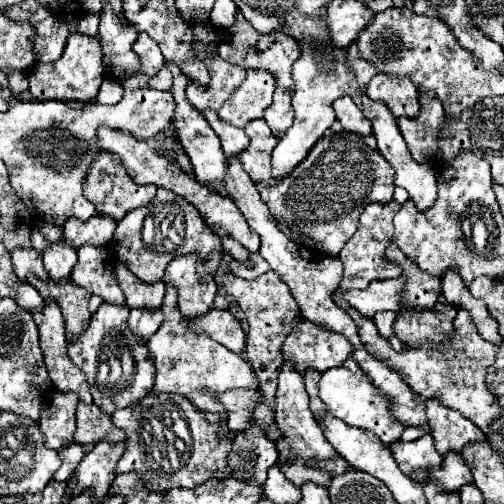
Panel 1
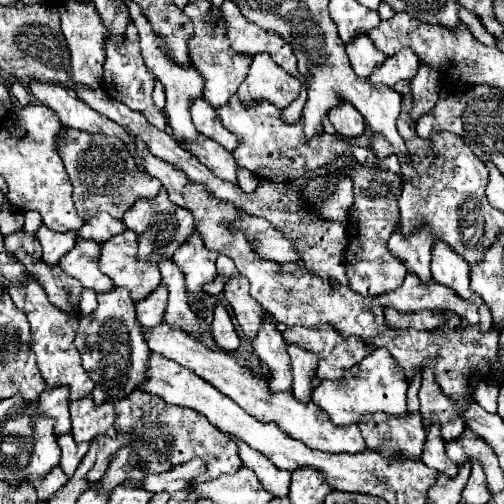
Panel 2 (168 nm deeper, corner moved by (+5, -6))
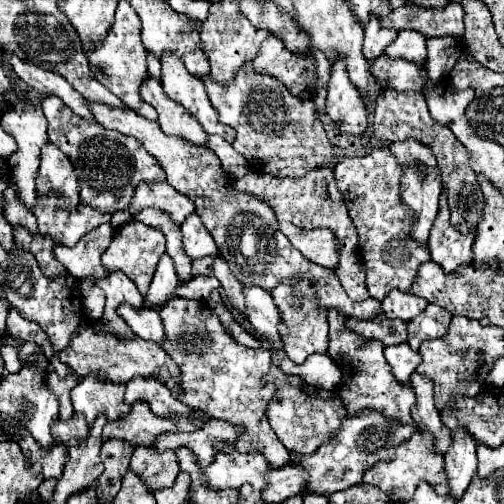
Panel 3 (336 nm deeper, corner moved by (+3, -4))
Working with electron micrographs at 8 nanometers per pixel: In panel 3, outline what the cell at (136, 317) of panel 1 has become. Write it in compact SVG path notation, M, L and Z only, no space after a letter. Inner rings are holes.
M164 254L158 262L158 268L156 268L156 274L154 274L154 280L150 284L150 290L144 298L144 306L148 308L160 308L164 306L172 292L176 290L178 286L178 278L176 278L176 270L172 266L172 260Z

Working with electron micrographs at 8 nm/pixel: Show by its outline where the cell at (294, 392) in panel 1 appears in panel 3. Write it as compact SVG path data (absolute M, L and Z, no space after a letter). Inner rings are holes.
M246 286L244 290L246 302L248 302L248 322L252 324L256 336L262 342L268 342L272 350L282 350L284 342L278 332L280 326L280 312L272 300L270 294L264 294L258 286Z

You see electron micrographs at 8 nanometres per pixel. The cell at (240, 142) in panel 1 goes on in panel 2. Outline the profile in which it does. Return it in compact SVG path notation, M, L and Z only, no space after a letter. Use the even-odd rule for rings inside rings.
M204 98L192 100L190 114L192 114L192 122L194 122L196 130L202 132L204 136L222 144L228 152L232 152L238 146L238 138L222 126L220 118L216 116L216 110L210 104L206 104Z

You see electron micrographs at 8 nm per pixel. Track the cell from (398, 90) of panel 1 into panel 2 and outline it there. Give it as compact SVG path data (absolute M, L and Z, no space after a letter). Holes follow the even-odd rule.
M404 48L402 52L396 52L394 56L388 56L384 64L374 68L370 80L372 84L384 84L394 86L398 80L412 80L418 72L418 58L410 48Z

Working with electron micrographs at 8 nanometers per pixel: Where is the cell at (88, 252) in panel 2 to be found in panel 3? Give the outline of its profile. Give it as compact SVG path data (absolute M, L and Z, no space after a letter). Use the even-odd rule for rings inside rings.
M100 224L98 228L90 230L84 238L80 238L74 248L56 246L54 254L74 278L104 278L108 272L100 264L100 256L110 246L112 236L112 226Z

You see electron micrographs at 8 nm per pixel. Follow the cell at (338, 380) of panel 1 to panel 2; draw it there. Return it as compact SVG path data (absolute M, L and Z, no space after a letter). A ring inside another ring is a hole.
M378 348L360 364L350 368L342 378L324 380L312 392L312 402L326 410L336 426L350 426L358 424L364 414L372 412L386 412L396 416L406 414L406 390L408 384L406 376L402 376L402 368L390 360L390 352L386 352L386 348Z

